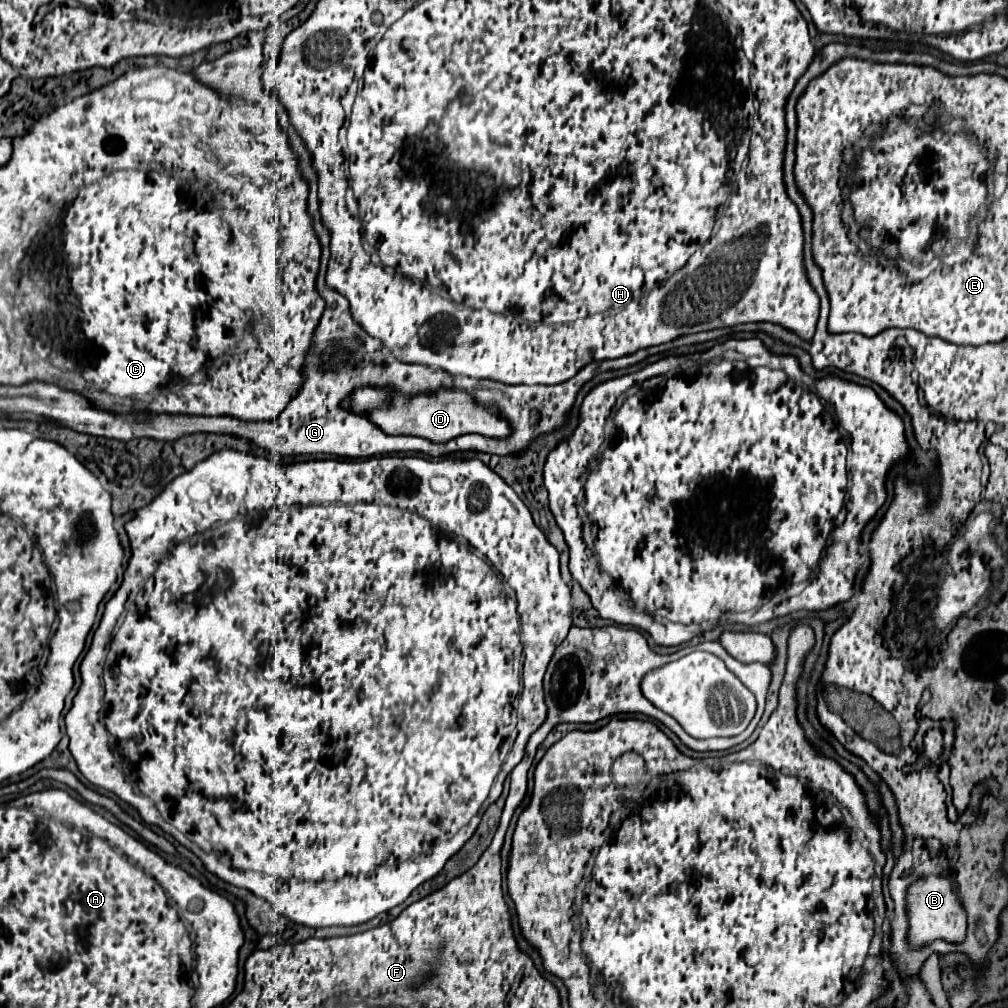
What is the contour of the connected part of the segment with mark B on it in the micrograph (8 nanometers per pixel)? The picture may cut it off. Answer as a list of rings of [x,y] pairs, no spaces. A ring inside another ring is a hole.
[[[941,874],[941,876],[923,876],[917,878],[911,886],[909,892],[905,894],[907,900],[907,914],[909,914],[909,946],[911,948],[923,948],[929,946],[935,940],[945,940],[951,944],[961,944],[965,942],[965,932],[967,932],[967,912],[959,900],[957,886],[951,886],[951,876]],[[935,922],[961,922],[961,924],[935,924]]]

